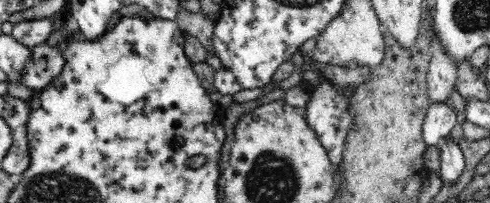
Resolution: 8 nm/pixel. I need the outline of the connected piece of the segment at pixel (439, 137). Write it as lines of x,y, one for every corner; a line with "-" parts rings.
449,102
431,104
422,126
422,136
426,146
439,145
450,135
450,130
461,121
461,118

